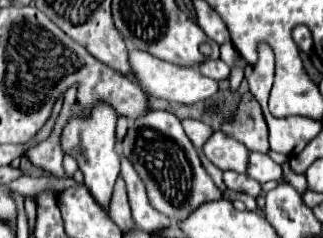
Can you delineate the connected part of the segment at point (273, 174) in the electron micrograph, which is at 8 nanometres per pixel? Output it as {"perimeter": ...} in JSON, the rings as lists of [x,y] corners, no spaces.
{"perimeter":[[[249,153],[249,169],[247,169],[247,175],[249,177],[255,177],[255,181],[259,181],[259,183],[267,183],[271,179],[275,179],[275,181],[283,179],[281,165],[277,165],[265,153]]]}

